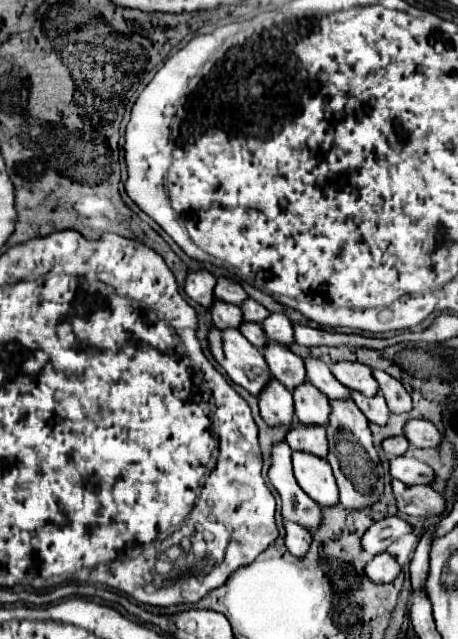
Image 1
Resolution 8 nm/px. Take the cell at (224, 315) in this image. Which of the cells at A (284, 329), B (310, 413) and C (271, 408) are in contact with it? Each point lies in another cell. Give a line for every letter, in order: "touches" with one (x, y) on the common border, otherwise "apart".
A: apart
B: apart
C: apart

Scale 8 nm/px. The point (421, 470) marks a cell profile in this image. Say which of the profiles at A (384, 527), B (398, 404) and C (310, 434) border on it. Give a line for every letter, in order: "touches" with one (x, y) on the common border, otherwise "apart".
A: apart
B: apart
C: apart

